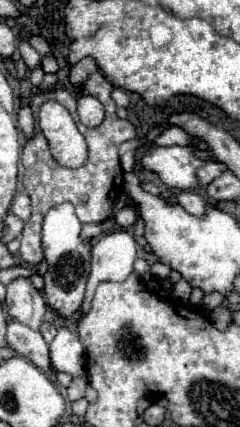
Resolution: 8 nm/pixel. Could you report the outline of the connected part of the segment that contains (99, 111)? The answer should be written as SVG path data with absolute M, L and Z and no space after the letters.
M85 95L77 101L77 113L83 125L87 127L95 127L103 121L105 117L105 109L103 105L97 101L97 98L91 95Z

